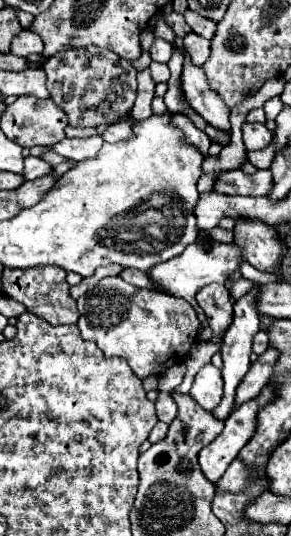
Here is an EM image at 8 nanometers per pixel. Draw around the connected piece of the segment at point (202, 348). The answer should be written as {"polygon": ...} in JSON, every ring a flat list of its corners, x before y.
{"polygon":[[211,339,211,341,195,343,195,345,191,347,189,355,185,357,185,365,187,365,185,379,183,379,180,386,174,389,175,392,189,393,193,385,193,379,195,379,195,375,197,375,197,371,199,371,201,367,205,367,205,365,211,361,211,357,219,351,219,345,221,345,221,343,213,343,213,339]]}

